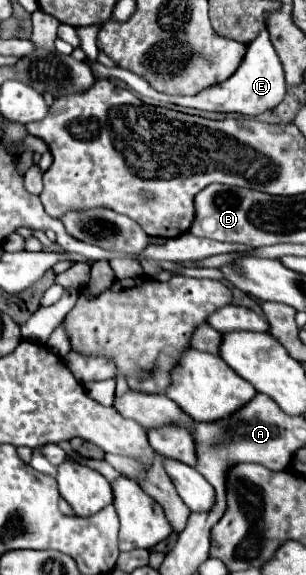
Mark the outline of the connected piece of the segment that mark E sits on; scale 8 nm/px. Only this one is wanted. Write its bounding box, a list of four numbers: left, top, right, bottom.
[94,31,286,115]

